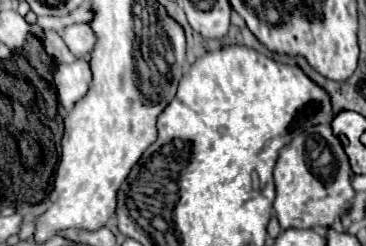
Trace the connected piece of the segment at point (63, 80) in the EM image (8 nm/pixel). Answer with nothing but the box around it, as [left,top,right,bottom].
[54,60,90,110]

